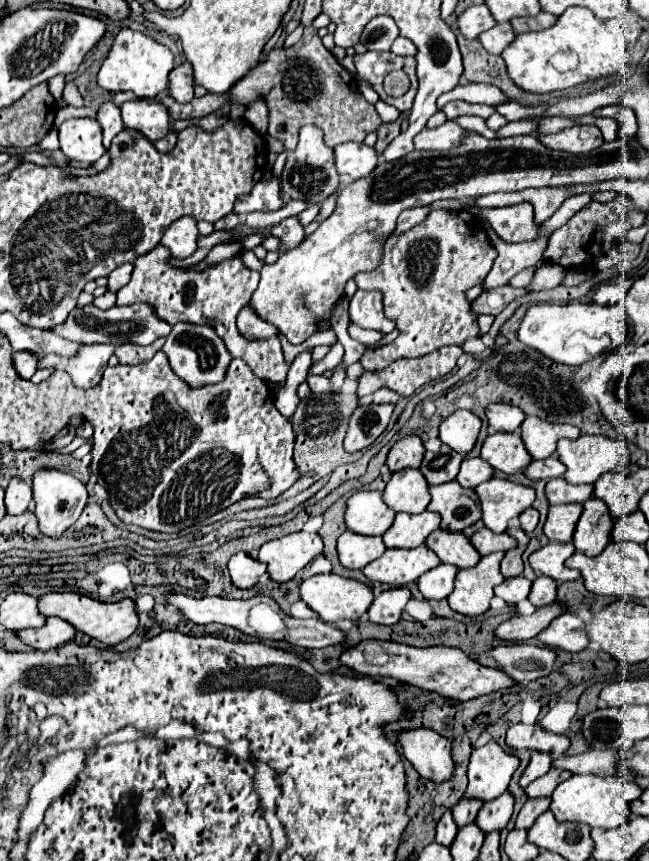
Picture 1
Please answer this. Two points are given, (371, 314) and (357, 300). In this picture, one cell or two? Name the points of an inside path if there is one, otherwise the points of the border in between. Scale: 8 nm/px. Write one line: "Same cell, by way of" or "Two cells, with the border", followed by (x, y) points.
Same cell, by way of (357, 314)

